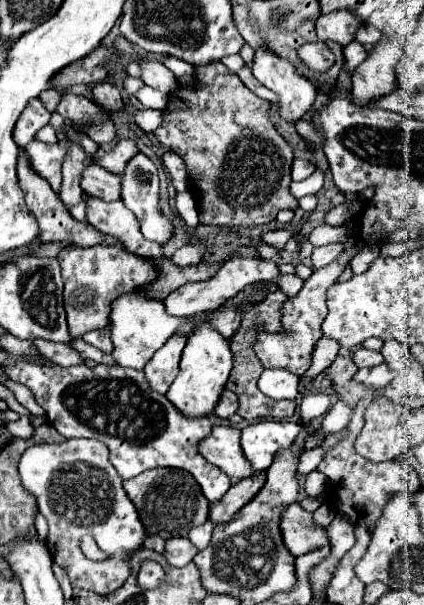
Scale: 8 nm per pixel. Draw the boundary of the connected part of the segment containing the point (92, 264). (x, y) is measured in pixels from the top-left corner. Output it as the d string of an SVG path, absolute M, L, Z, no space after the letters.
M67 246L57 256L61 264L63 284L65 284L65 310L67 310L67 322L69 322L69 334L73 338L79 338L81 334L89 330L101 330L109 324L109 310L111 302L119 298L123 292L137 292L141 286L151 284L157 278L157 268L149 258L131 254L123 246Z

